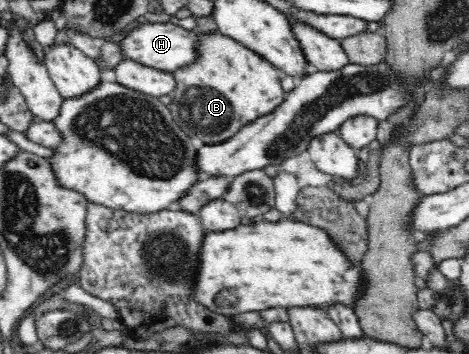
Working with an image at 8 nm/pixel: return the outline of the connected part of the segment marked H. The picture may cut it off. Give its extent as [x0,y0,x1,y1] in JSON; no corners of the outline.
[120,21,201,73]

